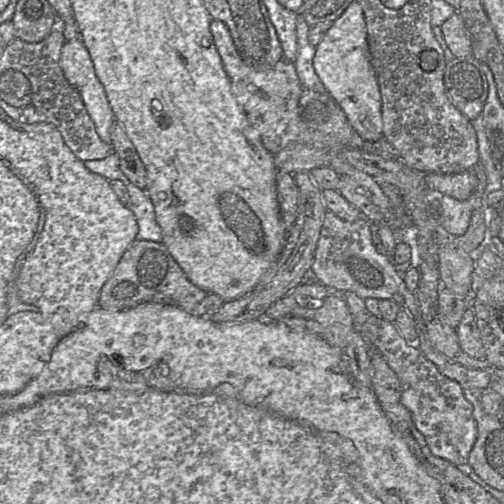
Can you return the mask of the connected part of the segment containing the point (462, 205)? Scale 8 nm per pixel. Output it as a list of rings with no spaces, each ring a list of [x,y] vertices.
[[[443,194],[440,202],[441,225],[452,235],[463,235],[469,226],[472,212],[483,208],[482,196],[473,194],[467,200],[458,200]]]

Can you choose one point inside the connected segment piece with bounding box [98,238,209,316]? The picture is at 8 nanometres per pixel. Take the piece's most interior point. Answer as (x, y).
(147, 272)

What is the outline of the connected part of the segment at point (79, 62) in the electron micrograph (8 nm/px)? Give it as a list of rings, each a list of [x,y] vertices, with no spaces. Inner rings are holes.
[[[81,38],[65,42],[61,50],[60,65],[67,81],[81,95],[100,139],[111,144],[111,127],[116,118]]]

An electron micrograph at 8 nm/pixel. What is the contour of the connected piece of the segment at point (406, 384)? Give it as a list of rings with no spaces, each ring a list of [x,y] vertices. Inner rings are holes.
[[[371,315],[362,325],[361,334],[373,346],[372,348],[377,349],[384,356],[388,365],[398,375],[402,386],[402,403],[410,410],[415,426],[423,434],[431,453],[455,466],[468,464],[469,454],[477,436],[477,426],[473,417],[473,406],[465,398],[460,384],[443,375],[416,344],[408,343],[399,333],[394,322]]]

